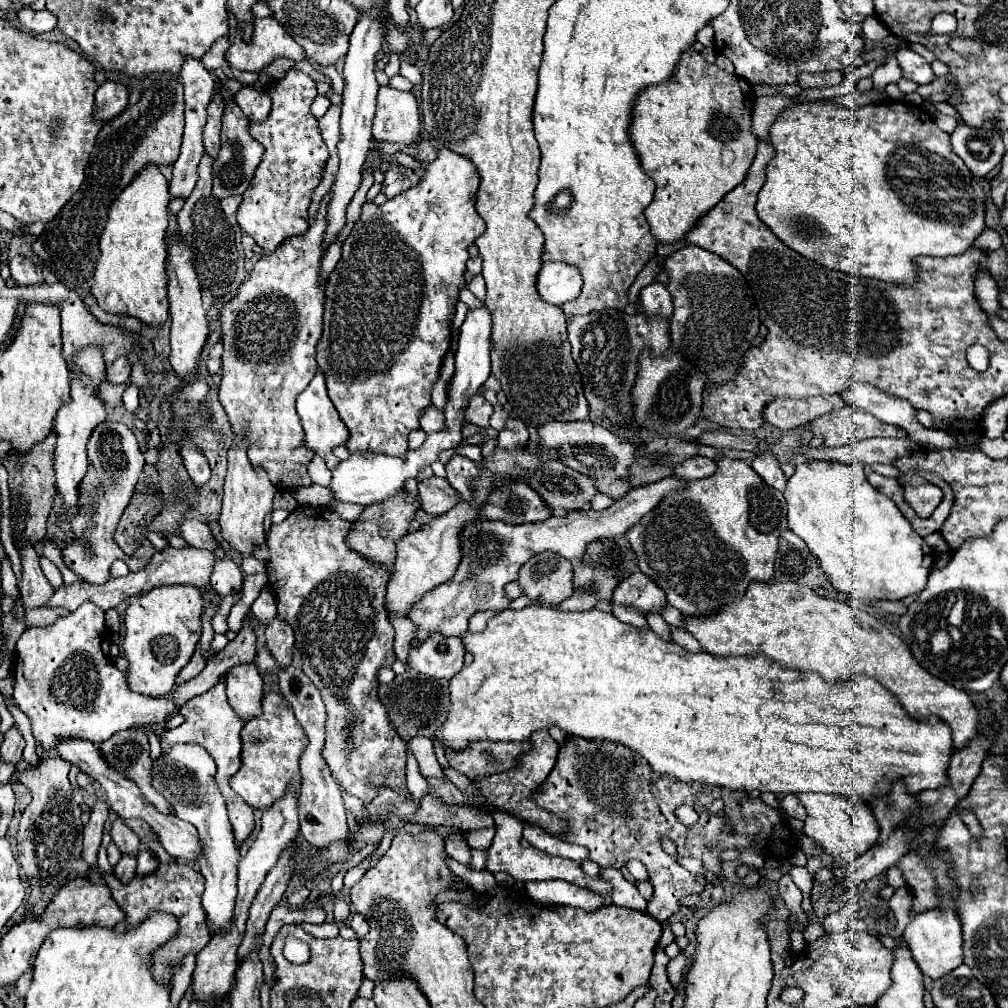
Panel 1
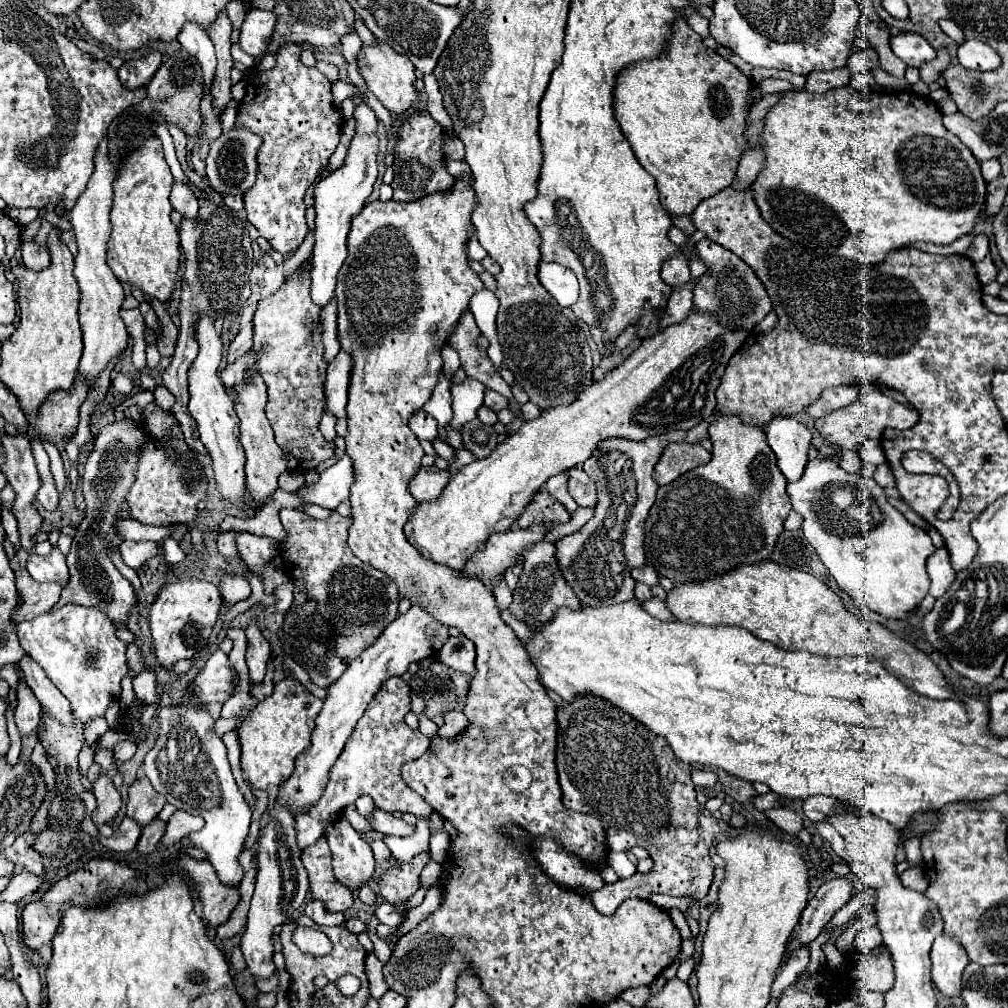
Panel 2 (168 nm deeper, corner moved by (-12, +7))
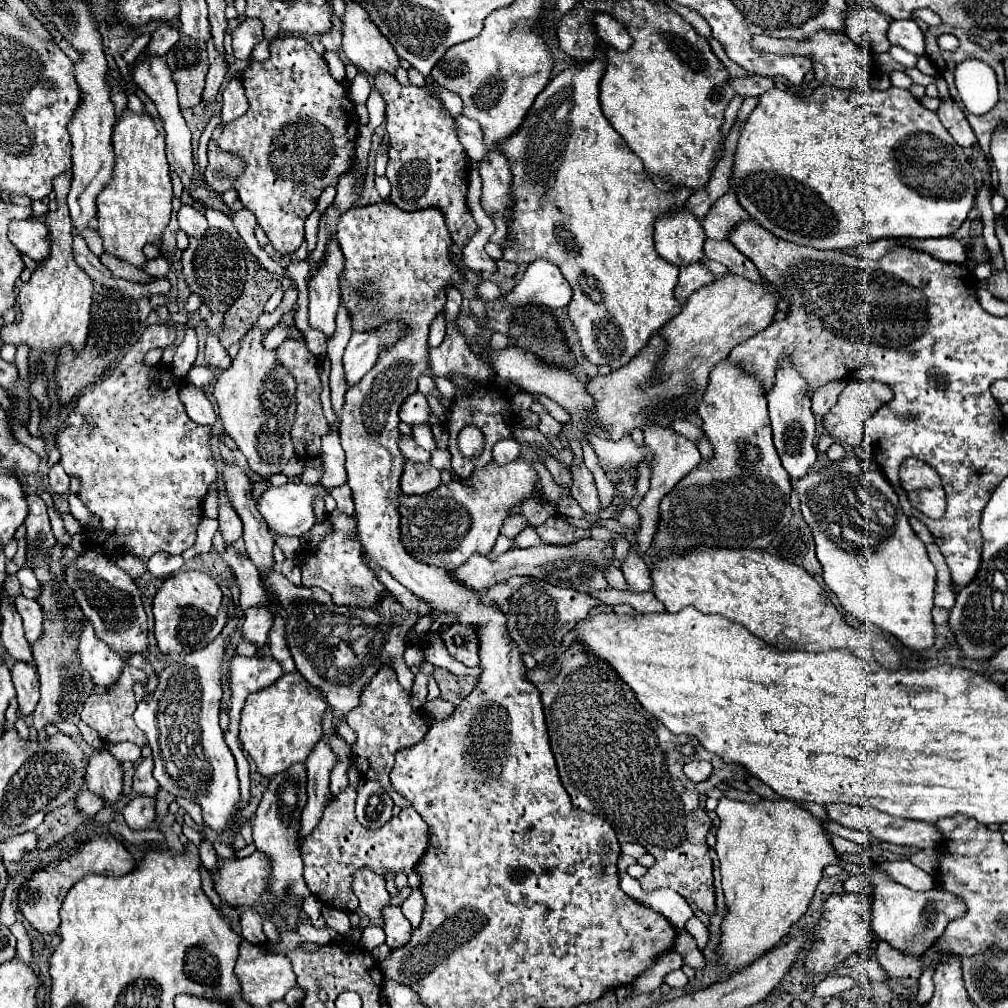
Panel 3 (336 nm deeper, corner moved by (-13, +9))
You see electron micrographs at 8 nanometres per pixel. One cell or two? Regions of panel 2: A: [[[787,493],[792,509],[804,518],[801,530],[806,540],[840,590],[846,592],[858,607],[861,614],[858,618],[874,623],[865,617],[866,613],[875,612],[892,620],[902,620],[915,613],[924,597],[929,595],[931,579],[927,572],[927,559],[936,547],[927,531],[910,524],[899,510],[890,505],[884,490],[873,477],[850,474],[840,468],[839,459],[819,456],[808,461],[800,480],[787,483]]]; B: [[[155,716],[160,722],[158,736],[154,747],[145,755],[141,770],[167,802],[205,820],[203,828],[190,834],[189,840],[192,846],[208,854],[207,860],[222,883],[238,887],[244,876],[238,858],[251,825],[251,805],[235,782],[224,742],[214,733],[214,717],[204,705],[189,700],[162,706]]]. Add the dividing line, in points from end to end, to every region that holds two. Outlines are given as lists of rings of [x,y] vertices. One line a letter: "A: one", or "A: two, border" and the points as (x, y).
A: one
B: one

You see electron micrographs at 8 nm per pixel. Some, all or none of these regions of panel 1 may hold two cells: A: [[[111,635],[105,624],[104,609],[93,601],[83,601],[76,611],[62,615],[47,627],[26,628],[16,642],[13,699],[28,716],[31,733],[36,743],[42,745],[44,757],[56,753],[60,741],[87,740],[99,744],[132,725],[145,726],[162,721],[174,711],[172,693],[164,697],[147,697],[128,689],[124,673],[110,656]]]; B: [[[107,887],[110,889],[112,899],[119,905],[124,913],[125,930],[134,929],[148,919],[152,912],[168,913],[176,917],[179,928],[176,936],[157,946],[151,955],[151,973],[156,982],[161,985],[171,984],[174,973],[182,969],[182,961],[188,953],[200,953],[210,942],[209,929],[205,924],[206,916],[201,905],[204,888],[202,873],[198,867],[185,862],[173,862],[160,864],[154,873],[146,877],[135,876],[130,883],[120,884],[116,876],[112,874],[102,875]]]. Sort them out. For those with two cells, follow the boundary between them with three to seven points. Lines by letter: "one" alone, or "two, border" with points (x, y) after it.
A: one
B: one

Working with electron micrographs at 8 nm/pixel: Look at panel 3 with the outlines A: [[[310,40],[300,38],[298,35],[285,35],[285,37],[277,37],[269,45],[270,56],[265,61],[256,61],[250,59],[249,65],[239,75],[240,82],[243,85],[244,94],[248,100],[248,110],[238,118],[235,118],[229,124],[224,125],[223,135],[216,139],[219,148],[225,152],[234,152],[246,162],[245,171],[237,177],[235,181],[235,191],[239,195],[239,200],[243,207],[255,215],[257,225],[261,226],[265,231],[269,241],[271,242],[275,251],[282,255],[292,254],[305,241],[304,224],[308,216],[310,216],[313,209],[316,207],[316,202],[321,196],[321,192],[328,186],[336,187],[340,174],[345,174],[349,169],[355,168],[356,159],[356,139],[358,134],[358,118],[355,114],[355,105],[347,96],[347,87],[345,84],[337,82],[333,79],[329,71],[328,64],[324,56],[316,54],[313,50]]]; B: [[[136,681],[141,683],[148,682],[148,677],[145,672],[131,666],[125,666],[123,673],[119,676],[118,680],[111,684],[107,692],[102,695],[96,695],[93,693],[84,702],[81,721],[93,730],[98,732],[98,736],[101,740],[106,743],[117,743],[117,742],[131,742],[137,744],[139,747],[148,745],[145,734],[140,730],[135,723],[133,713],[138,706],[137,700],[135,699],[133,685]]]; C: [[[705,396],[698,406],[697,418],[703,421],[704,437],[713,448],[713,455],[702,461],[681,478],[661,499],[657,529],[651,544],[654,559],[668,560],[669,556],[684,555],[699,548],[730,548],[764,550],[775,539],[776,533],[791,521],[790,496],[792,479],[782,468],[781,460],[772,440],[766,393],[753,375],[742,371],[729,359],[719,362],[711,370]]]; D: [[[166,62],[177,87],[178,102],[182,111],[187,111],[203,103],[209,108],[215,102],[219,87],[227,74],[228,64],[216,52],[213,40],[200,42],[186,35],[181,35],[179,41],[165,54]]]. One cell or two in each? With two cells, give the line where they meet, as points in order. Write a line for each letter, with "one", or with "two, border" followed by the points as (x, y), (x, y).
A: one
B: one
C: one
D: two, border (206, 43), (208, 67), (201, 94), (202, 102)

